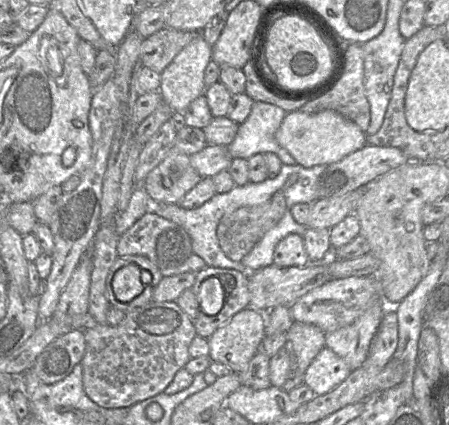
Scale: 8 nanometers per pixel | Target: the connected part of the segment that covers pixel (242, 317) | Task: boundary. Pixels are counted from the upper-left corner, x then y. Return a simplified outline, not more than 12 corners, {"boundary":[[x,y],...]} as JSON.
{"boundary":[[248,307],[208,338],[240,374],[260,351],[265,314]]}

